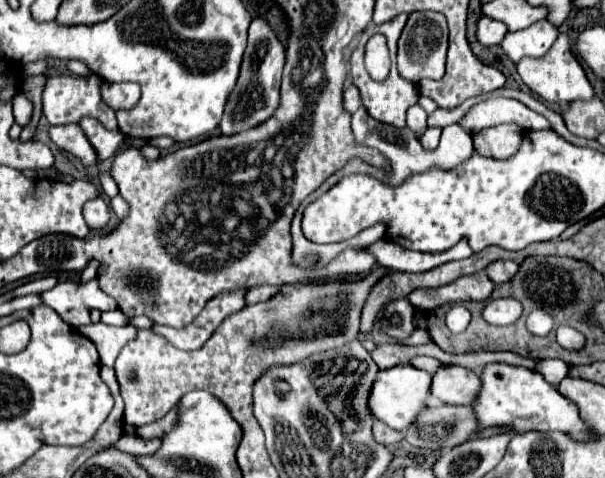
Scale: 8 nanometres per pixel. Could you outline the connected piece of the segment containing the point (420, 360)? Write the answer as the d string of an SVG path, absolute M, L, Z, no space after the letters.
M414 357L414 359L412 359L412 365L416 365L418 369L424 369L424 371L428 371L428 373L436 373L436 371L440 371L440 369L446 367L444 363L440 363L440 361L434 359L434 357Z

